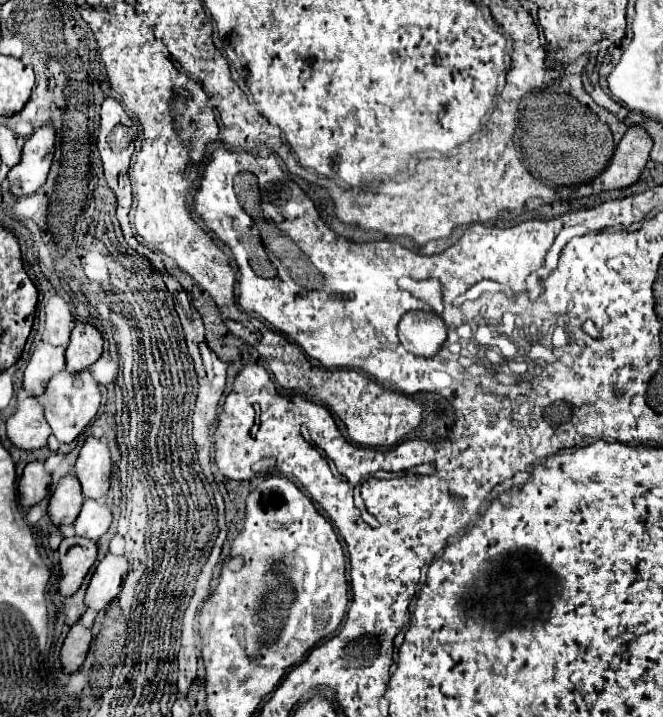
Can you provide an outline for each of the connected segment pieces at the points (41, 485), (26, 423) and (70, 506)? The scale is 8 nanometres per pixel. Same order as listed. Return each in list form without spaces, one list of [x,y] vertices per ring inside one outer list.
[[[41,460],[29,462],[19,478],[19,504],[23,508],[29,508],[37,502],[41,502],[47,492],[49,492],[49,484],[51,484],[51,474],[45,470]]]
[[[27,396],[17,404],[15,414],[7,420],[9,440],[23,450],[43,448],[51,430],[43,418],[43,406],[37,396]]]
[[[65,474],[49,500],[49,516],[55,524],[73,524],[83,504],[81,484],[73,474]]]

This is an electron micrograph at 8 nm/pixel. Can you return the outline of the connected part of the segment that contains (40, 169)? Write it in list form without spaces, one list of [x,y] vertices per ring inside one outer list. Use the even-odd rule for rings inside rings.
[[[45,122],[33,132],[23,144],[21,162],[9,172],[9,190],[15,196],[33,194],[47,180],[53,154],[55,154],[55,128],[51,122]]]

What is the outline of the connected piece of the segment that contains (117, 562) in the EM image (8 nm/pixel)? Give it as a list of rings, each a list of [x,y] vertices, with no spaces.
[[[107,554],[91,576],[85,594],[85,604],[97,612],[103,610],[121,592],[121,584],[123,578],[127,576],[127,570],[129,570],[129,562],[125,556]]]

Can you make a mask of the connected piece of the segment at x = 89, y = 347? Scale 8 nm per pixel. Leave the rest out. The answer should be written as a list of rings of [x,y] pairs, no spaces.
[[[77,322],[67,346],[67,368],[77,372],[91,366],[103,352],[103,336],[91,322]]]

